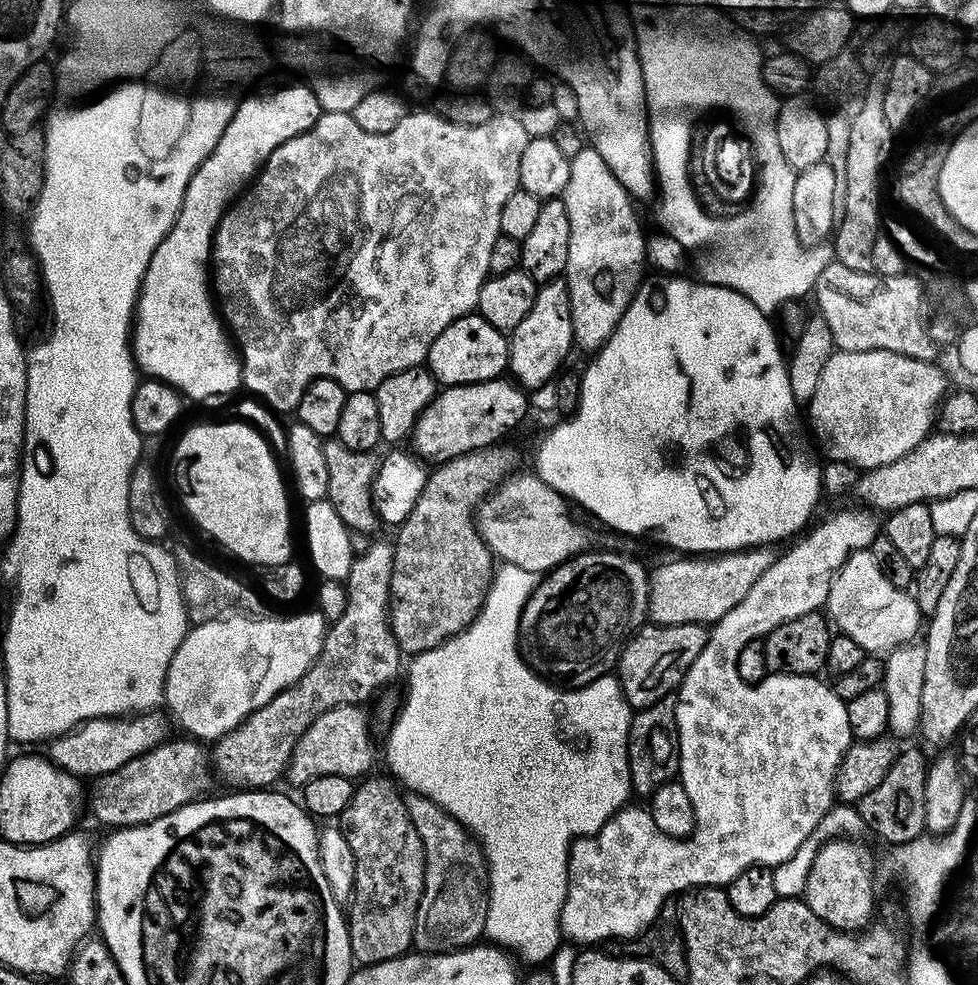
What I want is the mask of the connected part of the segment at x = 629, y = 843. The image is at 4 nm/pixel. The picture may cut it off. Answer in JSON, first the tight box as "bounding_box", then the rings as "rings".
{"bounding_box":[560,511,878,946],"rings":[[[863,511],[838,512],[822,521],[816,529],[813,527],[807,534],[801,535],[791,545],[793,548],[789,552],[783,553],[781,551],[770,566],[770,570],[766,570],[766,574],[762,574],[762,578],[758,578],[758,582],[754,582],[754,586],[750,586],[750,594],[746,594],[746,598],[742,598],[742,602],[738,602],[738,606],[734,606],[734,610],[730,610],[730,614],[726,614],[716,624],[711,625],[706,646],[702,646],[702,654],[698,654],[698,658],[694,658],[694,666],[690,666],[686,678],[681,682],[678,691],[675,693],[679,711],[682,713],[682,731],[678,736],[678,747],[680,749],[678,779],[684,785],[686,794],[690,794],[690,802],[694,806],[694,818],[696,819],[695,829],[690,838],[667,836],[662,834],[662,830],[658,830],[658,826],[654,826],[654,818],[647,807],[632,808],[633,806],[625,806],[619,808],[602,826],[602,830],[596,832],[595,836],[582,836],[580,839],[574,840],[572,849],[568,852],[568,893],[560,911],[560,930],[569,941],[580,946],[592,946],[595,945],[592,944],[595,940],[609,940],[609,942],[612,942],[617,938],[639,936],[644,929],[649,928],[658,919],[665,907],[666,901],[664,899],[667,896],[674,895],[673,897],[675,897],[677,894],[683,894],[691,889],[705,886],[726,886],[734,878],[738,878],[738,874],[742,874],[742,870],[757,866],[775,866],[786,862],[807,840],[813,839],[816,827],[820,824],[820,819],[834,807],[836,768],[842,762],[848,747],[854,742],[850,730],[847,703],[839,696],[831,683],[823,684],[820,678],[816,676],[768,674],[764,680],[757,684],[747,684],[739,677],[739,654],[742,653],[742,648],[748,642],[754,642],[768,636],[770,630],[782,626],[782,622],[786,622],[790,618],[798,618],[802,614],[810,614],[823,609],[827,605],[832,580],[840,572],[841,566],[848,561],[848,557],[853,552],[871,549],[877,538],[878,520],[876,524],[875,518],[872,517],[875,515],[871,511]]]}

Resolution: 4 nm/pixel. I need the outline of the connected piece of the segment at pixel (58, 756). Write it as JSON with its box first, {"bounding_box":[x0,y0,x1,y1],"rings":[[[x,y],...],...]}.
{"bounding_box":[46,712,167,778],"rings":[[[159,712],[139,713],[128,718],[105,718],[85,721],[71,732],[55,737],[46,752],[50,762],[78,778],[97,778],[151,750],[167,739],[167,717]]]}

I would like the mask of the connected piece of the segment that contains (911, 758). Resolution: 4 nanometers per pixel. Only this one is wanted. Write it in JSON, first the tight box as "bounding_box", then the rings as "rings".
{"bounding_box":[856,748,927,846],"rings":[[[916,748],[904,749],[897,755],[895,762],[882,782],[870,790],[860,801],[856,809],[862,817],[865,827],[884,841],[899,846],[919,839],[925,833],[925,778],[927,767],[921,752]]]}

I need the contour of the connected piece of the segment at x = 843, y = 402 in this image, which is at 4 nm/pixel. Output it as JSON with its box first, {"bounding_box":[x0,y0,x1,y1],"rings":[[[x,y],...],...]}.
{"bounding_box":[808,349,950,470],"rings":[[[837,349],[830,356],[826,367],[822,370],[821,381],[818,382],[818,388],[814,392],[814,398],[809,400],[808,410],[810,410],[810,430],[815,438],[817,447],[828,460],[846,461],[861,470],[871,470],[873,468],[881,468],[884,465],[890,465],[898,458],[904,457],[912,449],[916,449],[918,445],[927,437],[933,426],[935,425],[935,417],[939,411],[939,404],[947,395],[950,385],[944,371],[938,367],[933,361],[910,358],[908,355],[902,355],[896,351],[874,350],[874,351],[842,351]]]}

